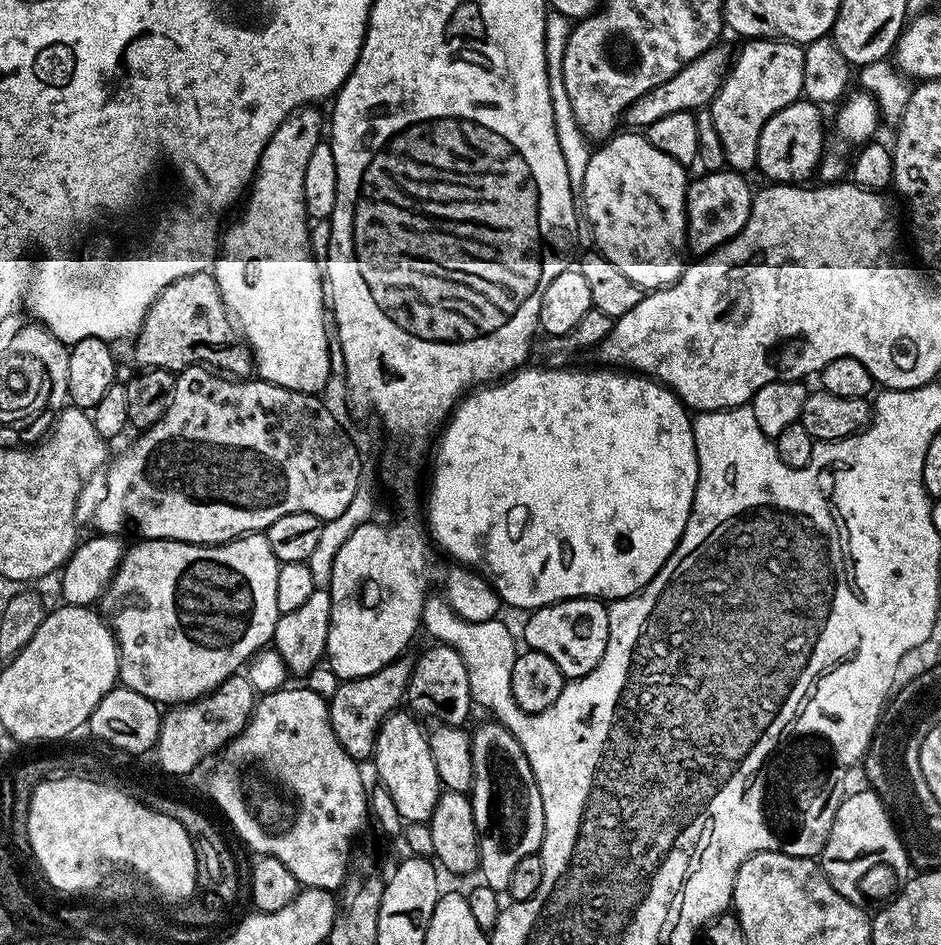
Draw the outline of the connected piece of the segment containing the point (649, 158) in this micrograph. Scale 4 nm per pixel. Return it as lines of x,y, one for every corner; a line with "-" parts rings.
624,130
619,134
613,135
611,138
603,141
599,145
600,148
588,160
588,165
584,168
584,181
579,181
578,192
584,195
584,204
582,200
582,216
588,219
588,224
592,227
592,236
596,239
595,247
600,255
605,256
610,262
614,262
614,266
618,266
618,270
622,270
622,274
626,274
626,278
630,278
630,282
634,282
640,288
645,290
655,290
658,288
669,288
671,284
677,284
680,275
685,270
686,249
688,246
688,215
686,214
686,194
688,193
688,185
690,176
687,176
685,165
679,164
674,158
670,158
670,154
662,154
662,150
658,150
658,146
654,146
648,141
647,135
641,134
636,130

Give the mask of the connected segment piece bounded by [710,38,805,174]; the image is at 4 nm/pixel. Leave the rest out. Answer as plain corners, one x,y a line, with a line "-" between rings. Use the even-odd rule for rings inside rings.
753,39
740,53
735,53
728,74
718,94
712,99
710,111
714,118
714,130
722,138
724,163
733,172
747,173
756,168
758,138
762,126
778,110
801,99
803,86
803,60
805,49
790,40

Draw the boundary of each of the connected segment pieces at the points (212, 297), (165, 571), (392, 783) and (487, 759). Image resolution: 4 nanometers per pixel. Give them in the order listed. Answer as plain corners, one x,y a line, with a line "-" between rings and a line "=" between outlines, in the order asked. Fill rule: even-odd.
211,271
186,274
178,282
170,282
148,308
146,318
139,321
140,333
134,338
136,360
141,369
161,368
177,374
185,368
211,366
224,374
253,375
252,349
236,333
233,317
222,302
218,282
=
249,532
239,540
230,540
226,544
187,544
181,540
145,540
141,539
127,549
120,560
114,578
98,601
98,611
108,622
116,637
116,646
120,649
119,683
130,690
138,690
146,698
155,700
161,706
179,706
213,692
226,678
237,675
248,661
271,641
274,626
280,617
278,610
278,570
280,561
276,559
274,550
270,550
270,542
264,532
=
397,710
386,717
376,731
374,761
376,776
380,779
377,781
390,790
390,798
394,798
394,806
398,806
401,821
408,824
422,824
431,820
442,791
438,770
430,754
428,737
425,729
420,729
419,723
421,721
415,715
=
491,722
492,724
484,724
477,732
471,733
472,738
472,786
470,789
470,799
472,801
472,809
474,810
474,826
478,834
478,850
480,851
480,867
479,875
482,882
486,886
490,886
498,894
507,893
510,886
510,878
514,875
514,870
518,867
518,862
522,862
522,858
534,856
539,853
542,846
542,834
544,833
544,815
542,814
542,794
538,794
538,786
534,778
534,770
530,770
530,762
526,758
526,754
522,750
522,746
514,738
514,734
510,734
510,730
505,728
499,722

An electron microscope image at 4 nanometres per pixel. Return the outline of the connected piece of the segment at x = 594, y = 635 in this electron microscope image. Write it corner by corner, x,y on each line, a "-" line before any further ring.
599,598
559,600
535,609
524,624
524,640
529,649
554,658
558,670
568,680
581,680
602,662
608,641
608,609

